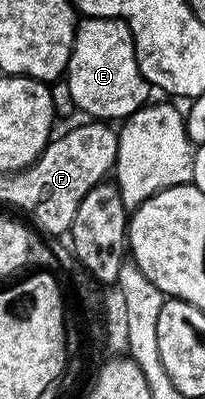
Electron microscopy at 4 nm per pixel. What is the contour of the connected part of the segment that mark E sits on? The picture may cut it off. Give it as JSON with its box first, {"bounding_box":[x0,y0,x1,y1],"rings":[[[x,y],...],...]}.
{"bounding_box":[67,16,151,122],"rings":[[[86,16],[78,23],[75,42],[69,59],[67,83],[71,90],[74,109],[86,112],[86,117],[97,122],[124,122],[142,107],[150,103],[151,85],[139,70],[139,62],[133,45],[133,35],[127,21],[115,16]]]}

